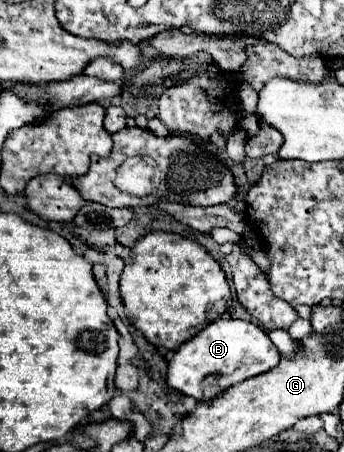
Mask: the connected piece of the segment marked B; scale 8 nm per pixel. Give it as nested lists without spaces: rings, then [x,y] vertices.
[[[220,317],[174,353],[174,357],[168,361],[166,383],[170,389],[182,395],[194,397],[196,401],[208,401],[234,383],[270,371],[278,365],[278,361],[280,351],[258,325],[232,317]]]

